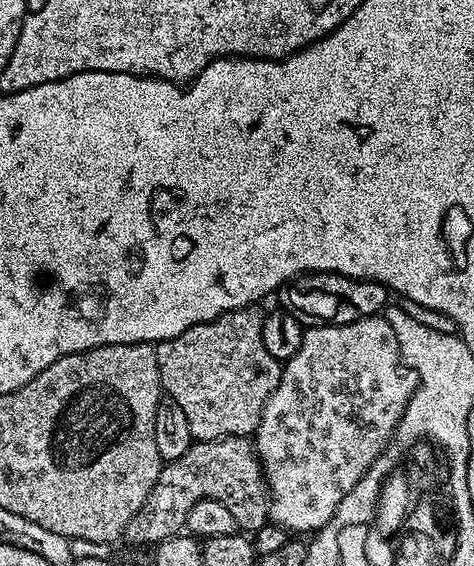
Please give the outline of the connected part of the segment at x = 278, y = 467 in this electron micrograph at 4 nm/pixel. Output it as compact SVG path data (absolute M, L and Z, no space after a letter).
M384 315L368 316L350 324L318 324L306 327L303 334L303 346L299 346L299 350L295 350L295 354L290 360L284 361L279 386L273 391L271 398L267 398L267 402L263 406L261 421L255 433L257 459L261 462L261 471L269 486L269 514L272 523L289 529L293 534L305 534L301 532L312 534L317 529L324 528L326 524L332 524L339 502L343 502L343 498L347 498L347 494L351 494L351 486L355 486L355 482L359 482L359 478L363 478L363 474L367 474L368 467L384 450L388 440L392 438L394 428L401 421L401 415L407 402L413 397L416 389L417 376L411 368L402 364L395 330L391 330Z

